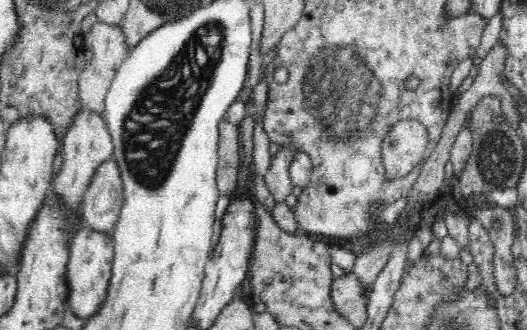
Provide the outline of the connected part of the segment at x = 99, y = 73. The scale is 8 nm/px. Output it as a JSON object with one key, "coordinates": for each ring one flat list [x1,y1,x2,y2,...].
{"coordinates":[[98,20,93,24,91,31,84,35,85,45,92,51,92,60,80,73,78,79,78,103,80,109,89,109,101,114,105,107,105,98,108,89,117,73,119,66,125,61,130,48,126,47,121,22,109,25]]}

